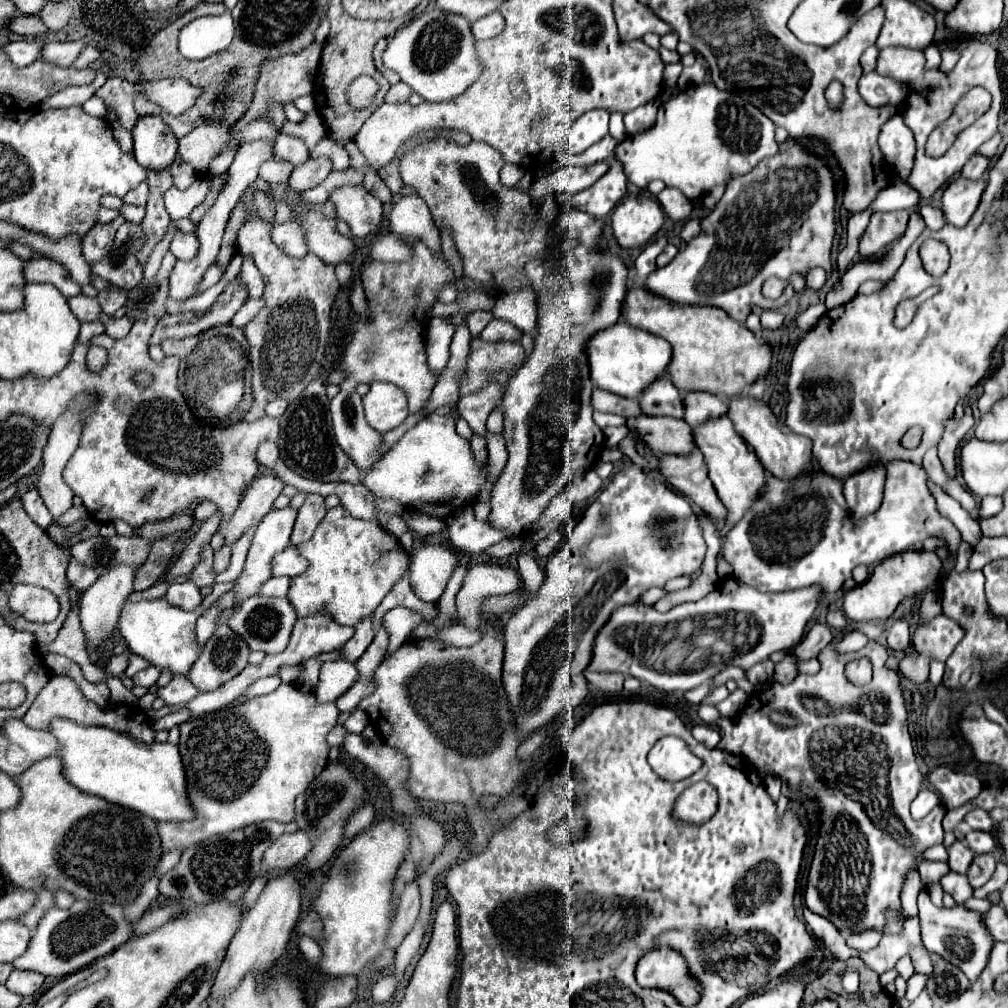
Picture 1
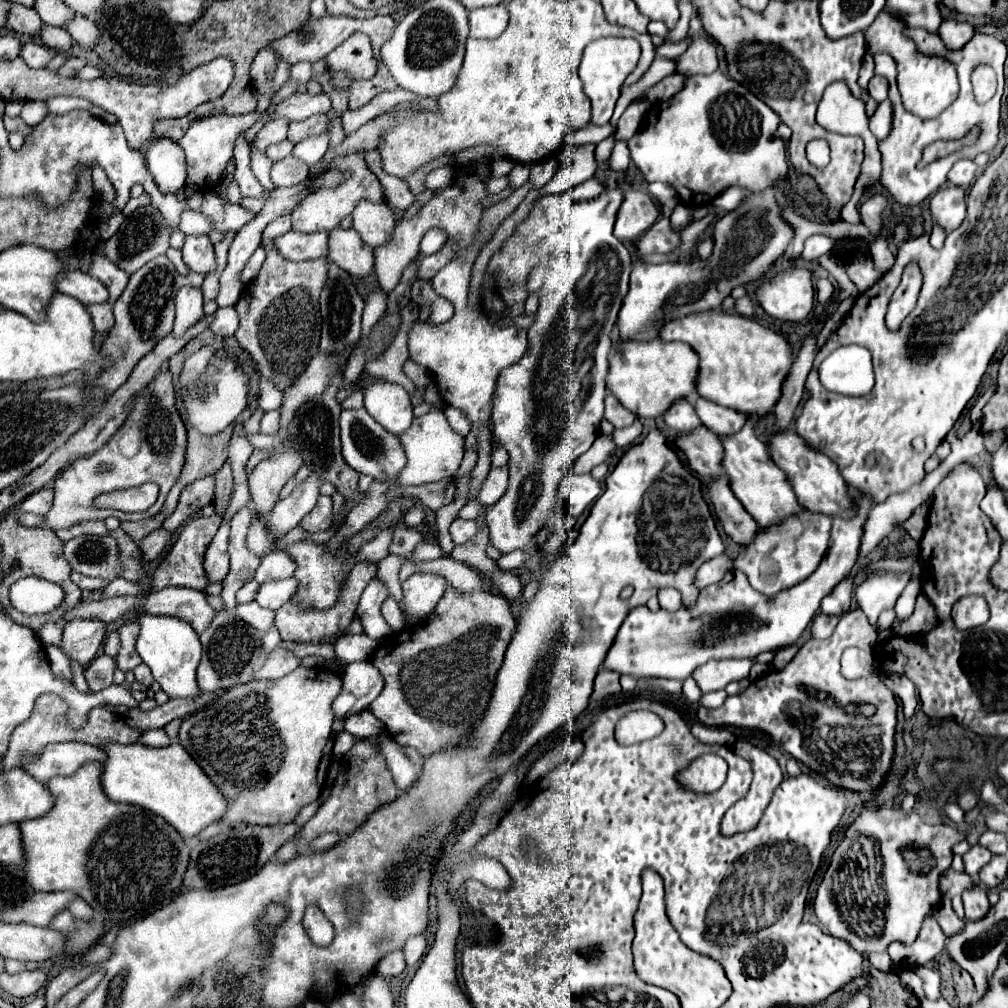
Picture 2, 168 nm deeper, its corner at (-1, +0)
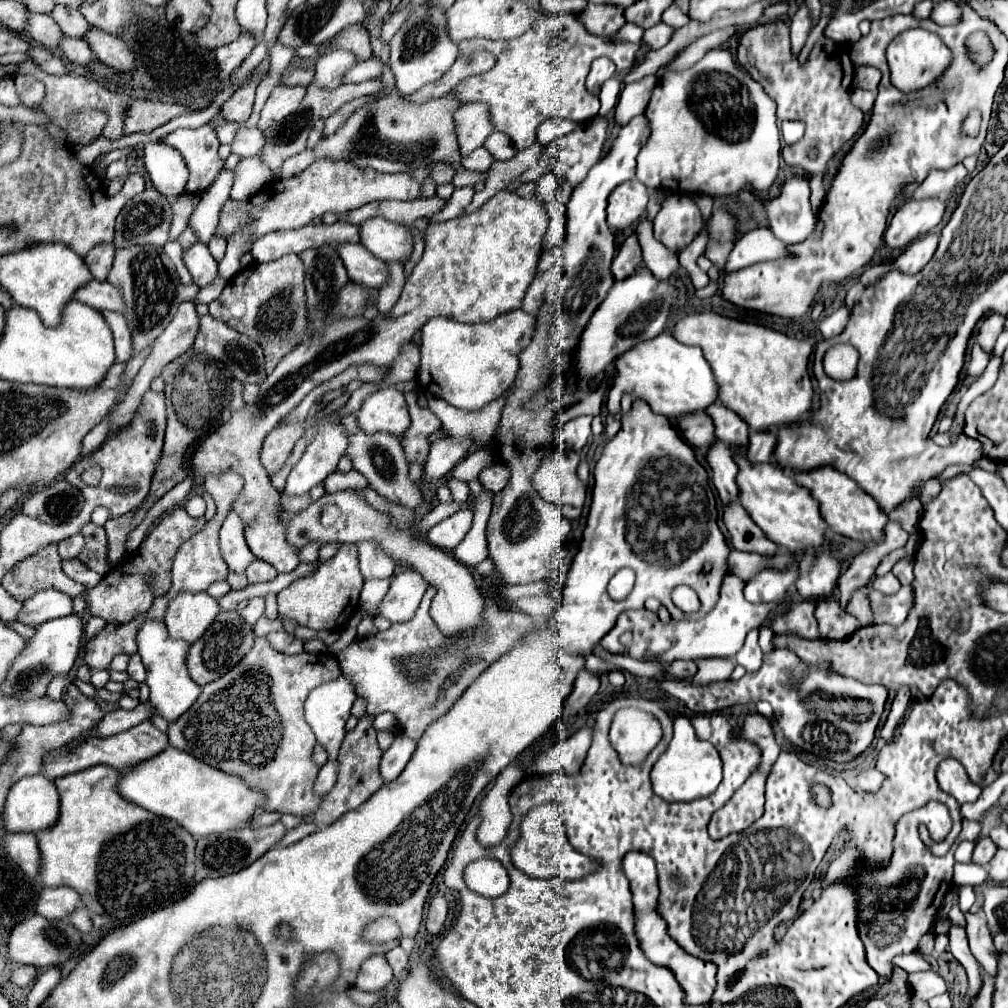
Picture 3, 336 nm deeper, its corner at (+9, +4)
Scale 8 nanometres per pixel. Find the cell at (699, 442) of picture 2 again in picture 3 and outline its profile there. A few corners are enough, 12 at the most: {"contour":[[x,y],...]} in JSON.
{"contour":[[722,442],[708,452],[712,484],[724,504],[736,502],[738,464]]}

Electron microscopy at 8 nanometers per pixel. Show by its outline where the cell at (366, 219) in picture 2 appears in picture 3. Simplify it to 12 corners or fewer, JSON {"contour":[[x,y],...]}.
{"contour":[[384,218],[362,222],[362,244],[384,262],[406,264],[408,228]]}

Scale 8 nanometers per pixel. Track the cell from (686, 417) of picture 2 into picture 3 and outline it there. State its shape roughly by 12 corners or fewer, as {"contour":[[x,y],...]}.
{"contour":[[704,412],[680,416],[684,438],[696,448],[716,442],[714,422]]}

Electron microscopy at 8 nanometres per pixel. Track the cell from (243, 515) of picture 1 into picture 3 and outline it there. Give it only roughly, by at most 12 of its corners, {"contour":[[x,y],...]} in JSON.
{"contour":[[282,422],[266,436],[262,464],[270,476],[288,460],[302,422]]}

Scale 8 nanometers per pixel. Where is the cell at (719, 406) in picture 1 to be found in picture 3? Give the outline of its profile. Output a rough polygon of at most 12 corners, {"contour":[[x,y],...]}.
{"contour":[[712,404],[718,438],[732,444],[748,444],[748,424],[730,408]]}

